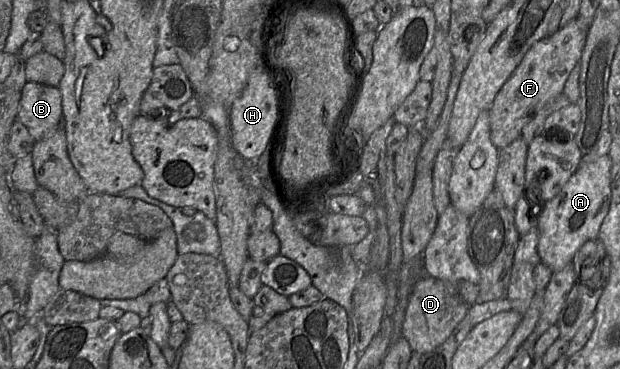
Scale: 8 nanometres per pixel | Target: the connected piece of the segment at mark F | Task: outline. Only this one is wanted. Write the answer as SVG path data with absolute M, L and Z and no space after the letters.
M577 18L554 34L538 40L495 96L490 107L491 141L503 149L521 136L523 127L553 97L561 94L566 80L581 60L589 28L579 25Z

